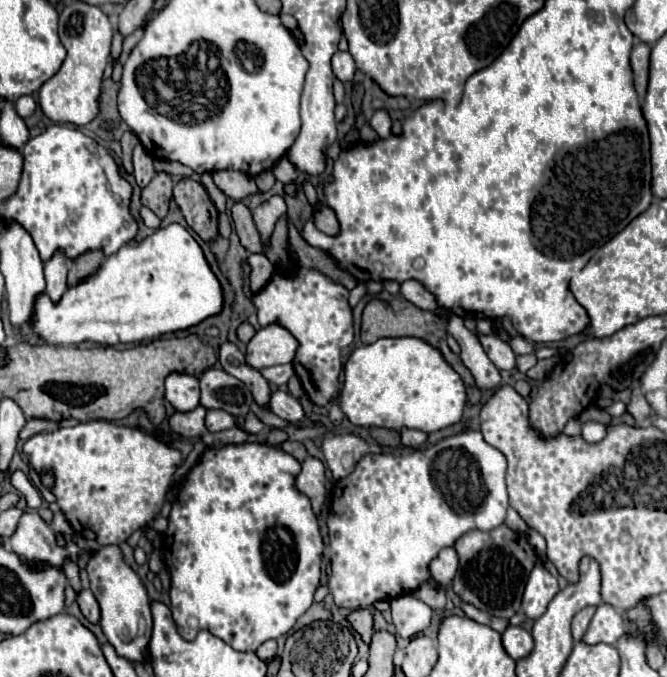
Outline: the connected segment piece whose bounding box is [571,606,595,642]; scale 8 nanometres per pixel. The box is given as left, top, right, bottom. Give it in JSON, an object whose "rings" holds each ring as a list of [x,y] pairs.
{"rings":[[[587,606],[587,608],[583,608],[583,610],[579,610],[579,612],[575,614],[573,624],[571,624],[571,630],[573,630],[573,638],[575,638],[575,642],[581,642],[581,636],[585,634],[585,630],[587,630],[587,626],[589,626],[593,614],[595,614],[595,608],[593,608],[593,606]]]}

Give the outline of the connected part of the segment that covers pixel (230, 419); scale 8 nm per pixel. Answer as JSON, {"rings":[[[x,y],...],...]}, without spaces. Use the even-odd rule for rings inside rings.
{"rings":[[[213,410],[213,412],[207,412],[205,424],[207,424],[209,432],[229,430],[235,426],[235,416],[229,416],[227,412],[221,412],[221,410]]]}

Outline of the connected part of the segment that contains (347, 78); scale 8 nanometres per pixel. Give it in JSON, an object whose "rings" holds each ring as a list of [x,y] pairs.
{"rings":[[[337,52],[333,56],[333,74],[341,82],[351,82],[355,76],[355,62],[349,52]]]}

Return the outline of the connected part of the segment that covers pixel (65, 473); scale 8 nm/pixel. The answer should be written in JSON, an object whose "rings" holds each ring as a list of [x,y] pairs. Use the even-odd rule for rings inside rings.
{"rings":[[[103,420],[83,422],[73,428],[59,428],[49,434],[37,434],[25,442],[23,452],[37,472],[51,470],[55,474],[55,486],[51,492],[57,496],[57,504],[75,534],[97,540],[101,546],[125,542],[135,530],[145,528],[161,512],[171,478],[183,462],[179,450],[165,446],[139,428],[113,426]]]}

